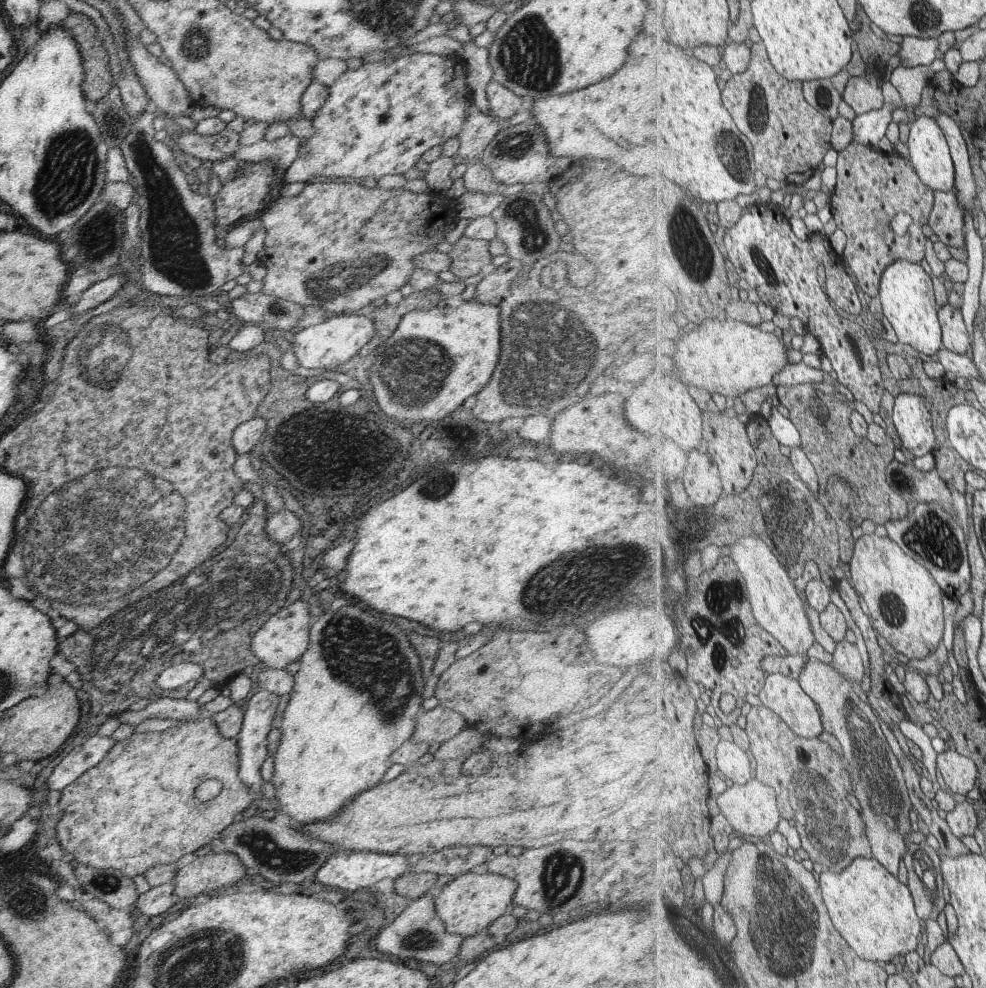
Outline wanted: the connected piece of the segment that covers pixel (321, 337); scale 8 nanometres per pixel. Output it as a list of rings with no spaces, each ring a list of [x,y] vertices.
[[[339,313],[328,315],[324,322],[301,329],[296,334],[290,334],[285,344],[297,358],[297,362],[305,368],[335,369],[357,354],[369,339],[374,335],[375,329],[371,316],[367,317],[355,313]]]

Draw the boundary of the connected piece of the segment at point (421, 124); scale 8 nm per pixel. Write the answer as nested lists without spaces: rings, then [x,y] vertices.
[[[432,53],[405,54],[394,62],[387,58],[376,63],[363,63],[357,70],[347,69],[327,87],[329,97],[311,121],[315,134],[302,142],[297,158],[283,172],[281,184],[306,183],[312,176],[318,176],[320,180],[339,180],[350,176],[357,180],[378,179],[384,174],[403,174],[426,150],[458,136],[470,104],[465,76],[464,64]]]

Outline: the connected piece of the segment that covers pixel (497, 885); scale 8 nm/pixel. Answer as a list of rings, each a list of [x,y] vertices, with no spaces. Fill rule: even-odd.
[[[488,870],[485,874],[466,872],[445,883],[433,894],[436,915],[445,923],[448,933],[470,937],[488,926],[512,904],[516,880]]]

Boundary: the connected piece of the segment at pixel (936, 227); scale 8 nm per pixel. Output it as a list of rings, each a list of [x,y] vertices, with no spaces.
[[[955,190],[936,191],[936,202],[930,216],[930,228],[942,242],[955,248],[966,248],[963,208]]]

